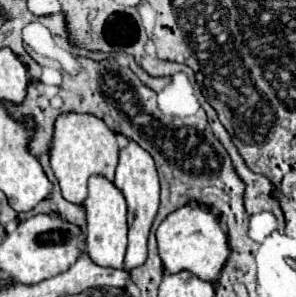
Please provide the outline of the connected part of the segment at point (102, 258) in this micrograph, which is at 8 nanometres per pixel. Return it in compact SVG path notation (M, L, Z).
M92 176L88 180L88 198L84 202L86 210L86 252L88 256L106 268L122 268L126 254L126 200L122 192L104 176Z

